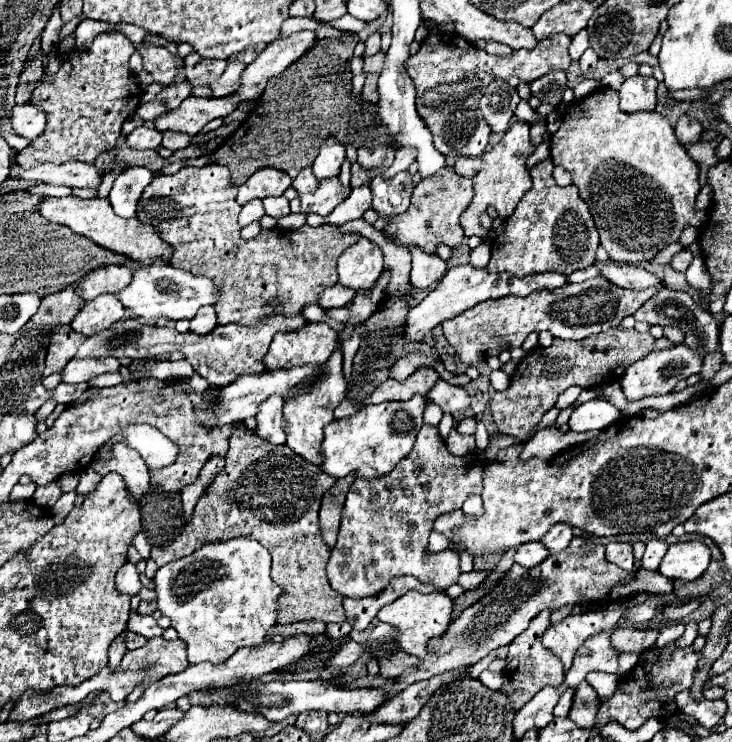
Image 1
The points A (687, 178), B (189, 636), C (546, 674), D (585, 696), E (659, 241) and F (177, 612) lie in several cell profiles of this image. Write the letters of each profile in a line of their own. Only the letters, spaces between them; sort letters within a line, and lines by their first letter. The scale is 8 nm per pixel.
A E
B F
C
D

